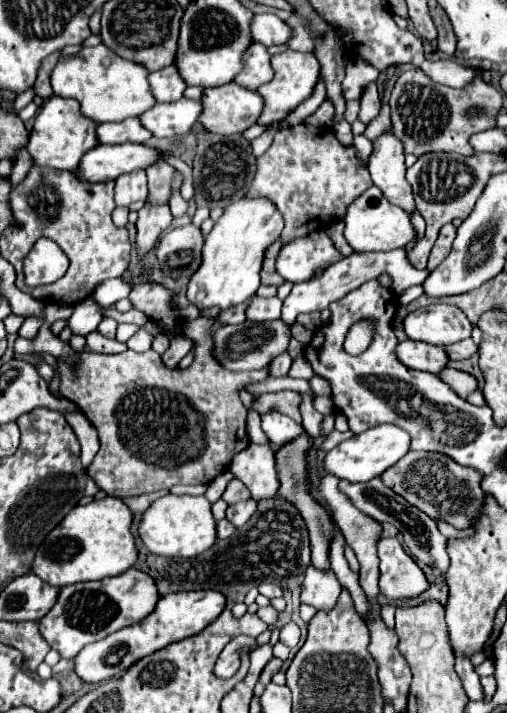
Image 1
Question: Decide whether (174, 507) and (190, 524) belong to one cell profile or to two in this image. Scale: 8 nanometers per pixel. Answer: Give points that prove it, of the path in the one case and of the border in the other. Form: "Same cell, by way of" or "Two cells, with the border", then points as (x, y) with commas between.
Same cell, by way of (179, 522)

